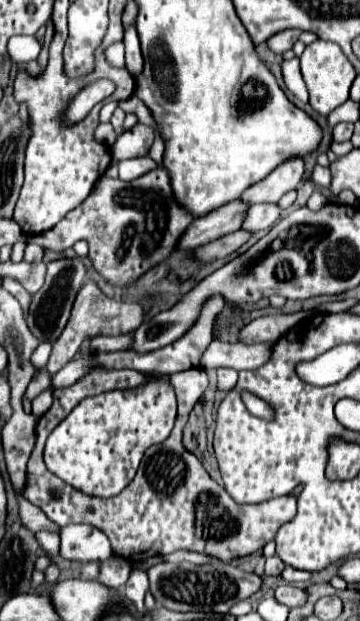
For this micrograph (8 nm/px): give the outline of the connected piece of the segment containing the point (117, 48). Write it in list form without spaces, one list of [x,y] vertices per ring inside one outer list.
[[[112,43],[112,45],[108,45],[108,47],[104,49],[104,55],[106,55],[106,59],[108,59],[110,65],[126,69],[126,65],[124,65],[124,45],[122,45],[122,43]]]

